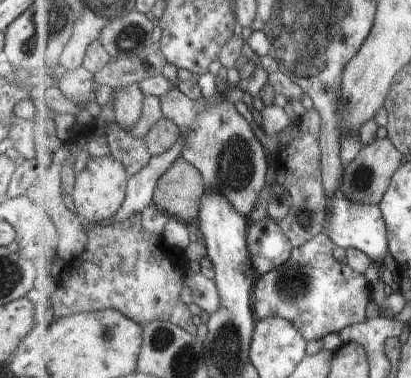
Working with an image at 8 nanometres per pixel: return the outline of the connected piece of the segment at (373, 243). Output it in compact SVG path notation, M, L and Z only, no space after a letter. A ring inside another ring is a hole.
M343 191L331 199L331 215L328 219L327 233L345 249L358 248L373 257L378 266L382 266L387 253L391 252L390 228L385 218L381 204L367 204L355 202L347 198Z

